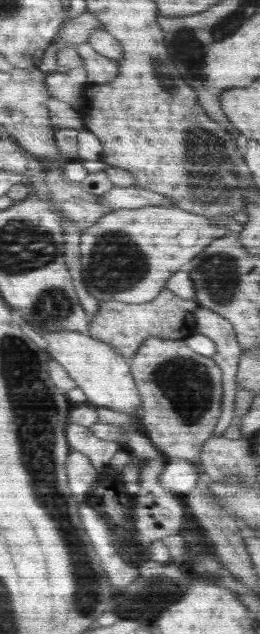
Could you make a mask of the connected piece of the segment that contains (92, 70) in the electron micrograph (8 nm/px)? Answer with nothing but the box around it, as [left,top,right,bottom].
[76,42,117,84]

